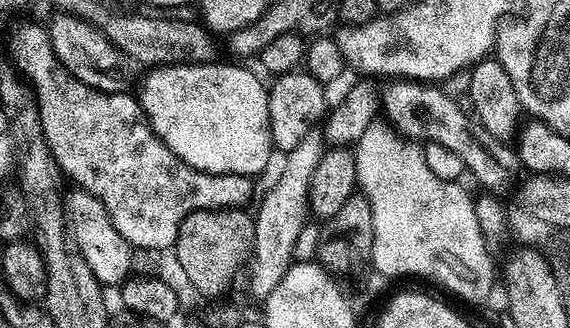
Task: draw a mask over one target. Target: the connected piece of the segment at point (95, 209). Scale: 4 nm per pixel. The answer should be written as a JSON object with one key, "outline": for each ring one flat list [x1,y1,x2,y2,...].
{"outline":[[80,189,72,190,64,192,67,226,79,253,83,253,83,261,87,261,87,269,91,269,93,276,103,285,124,283,131,273,129,266,133,263,134,248,129,246,123,233,115,229,107,209,91,192]]}

